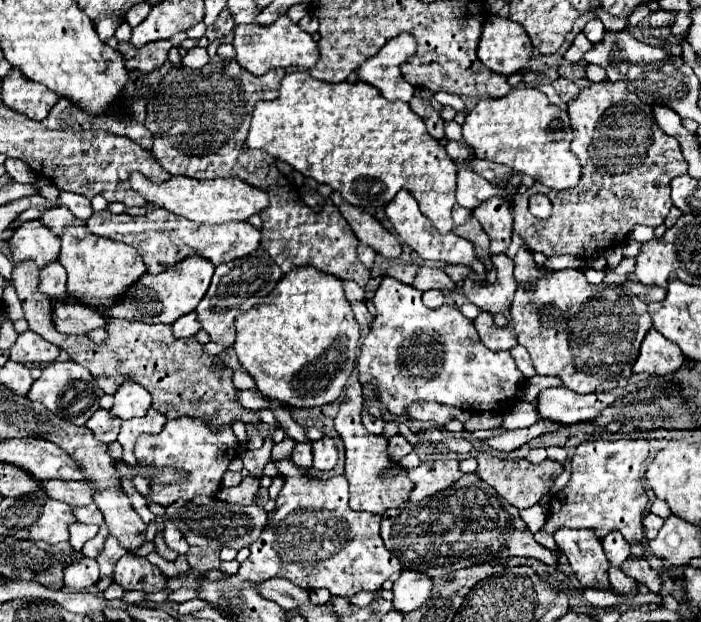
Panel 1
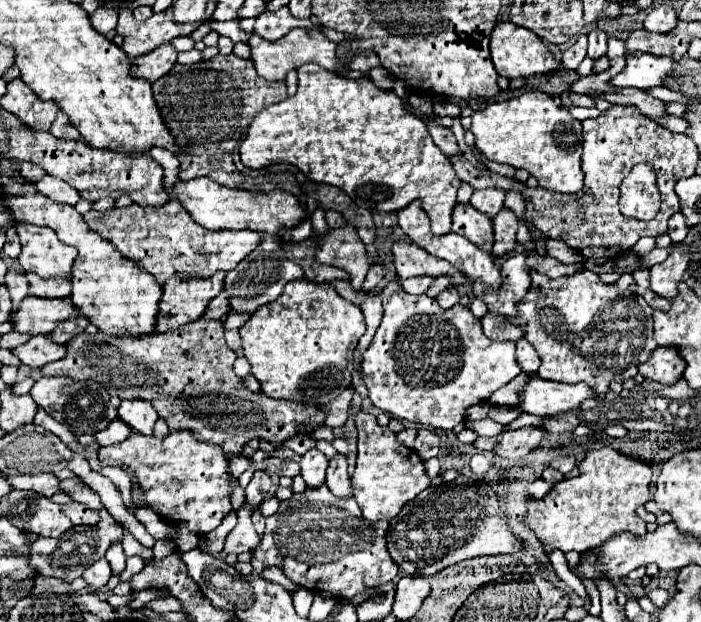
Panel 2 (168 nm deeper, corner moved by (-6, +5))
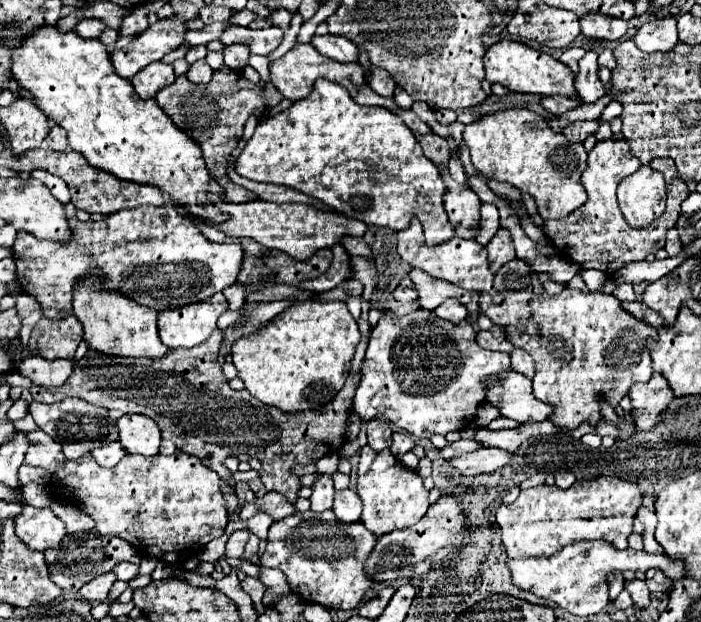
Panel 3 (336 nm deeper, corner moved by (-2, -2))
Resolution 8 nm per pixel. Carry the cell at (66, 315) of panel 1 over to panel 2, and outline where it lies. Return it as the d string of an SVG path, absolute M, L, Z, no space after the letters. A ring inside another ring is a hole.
M27 296L13 318L15 330L25 334L51 334L55 324L69 320L71 316L79 316L79 308L73 306L69 298L63 300L43 300L35 296Z

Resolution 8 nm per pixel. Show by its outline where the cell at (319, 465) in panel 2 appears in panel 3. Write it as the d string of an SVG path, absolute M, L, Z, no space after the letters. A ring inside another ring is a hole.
M319 475L317 483L315 483L311 489L313 489L313 495L311 495L311 509L313 509L315 513L321 513L321 511L331 509L333 495L335 495L333 479L331 479L329 475Z

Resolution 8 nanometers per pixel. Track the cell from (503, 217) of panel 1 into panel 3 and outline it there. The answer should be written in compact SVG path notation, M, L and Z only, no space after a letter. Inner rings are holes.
M499 229L497 235L489 241L487 251L489 251L489 269L493 273L497 273L505 263L515 259L515 249L513 249L513 241L511 241L509 231Z

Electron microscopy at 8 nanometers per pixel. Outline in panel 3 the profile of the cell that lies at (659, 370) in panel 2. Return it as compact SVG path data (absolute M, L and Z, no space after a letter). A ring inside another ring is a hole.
M655 373L647 383L635 383L629 389L631 415L639 431L651 431L659 415L667 409L673 399L673 391L667 387L667 379Z

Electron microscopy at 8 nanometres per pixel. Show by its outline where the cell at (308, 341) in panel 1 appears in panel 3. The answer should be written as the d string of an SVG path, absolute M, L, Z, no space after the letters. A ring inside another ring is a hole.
M303 301L279 313L265 329L237 339L231 361L253 397L285 413L299 413L335 397L351 371L359 339L359 327L343 301Z

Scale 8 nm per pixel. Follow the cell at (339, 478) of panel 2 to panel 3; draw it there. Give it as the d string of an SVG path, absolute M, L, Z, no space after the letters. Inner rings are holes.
M345 489L345 491L335 493L333 511L335 511L335 517L339 523L359 523L363 505L361 505L361 499L355 491Z

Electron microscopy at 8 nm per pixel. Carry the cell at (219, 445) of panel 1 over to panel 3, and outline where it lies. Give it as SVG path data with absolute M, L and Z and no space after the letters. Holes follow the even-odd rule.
M183 451L169 457L125 455L113 469L99 467L89 453L75 461L65 461L51 475L49 487L53 499L69 499L87 513L101 535L125 539L139 551L149 551L155 557L169 553L197 557L197 549L221 537L229 521L219 475Z

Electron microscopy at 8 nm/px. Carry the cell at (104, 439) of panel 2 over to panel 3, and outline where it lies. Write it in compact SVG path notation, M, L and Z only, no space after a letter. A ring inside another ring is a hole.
M113 441L113 443L107 443L105 447L99 447L93 451L93 457L99 465L103 467L115 467L123 457L127 455L127 451L121 447L121 443Z

